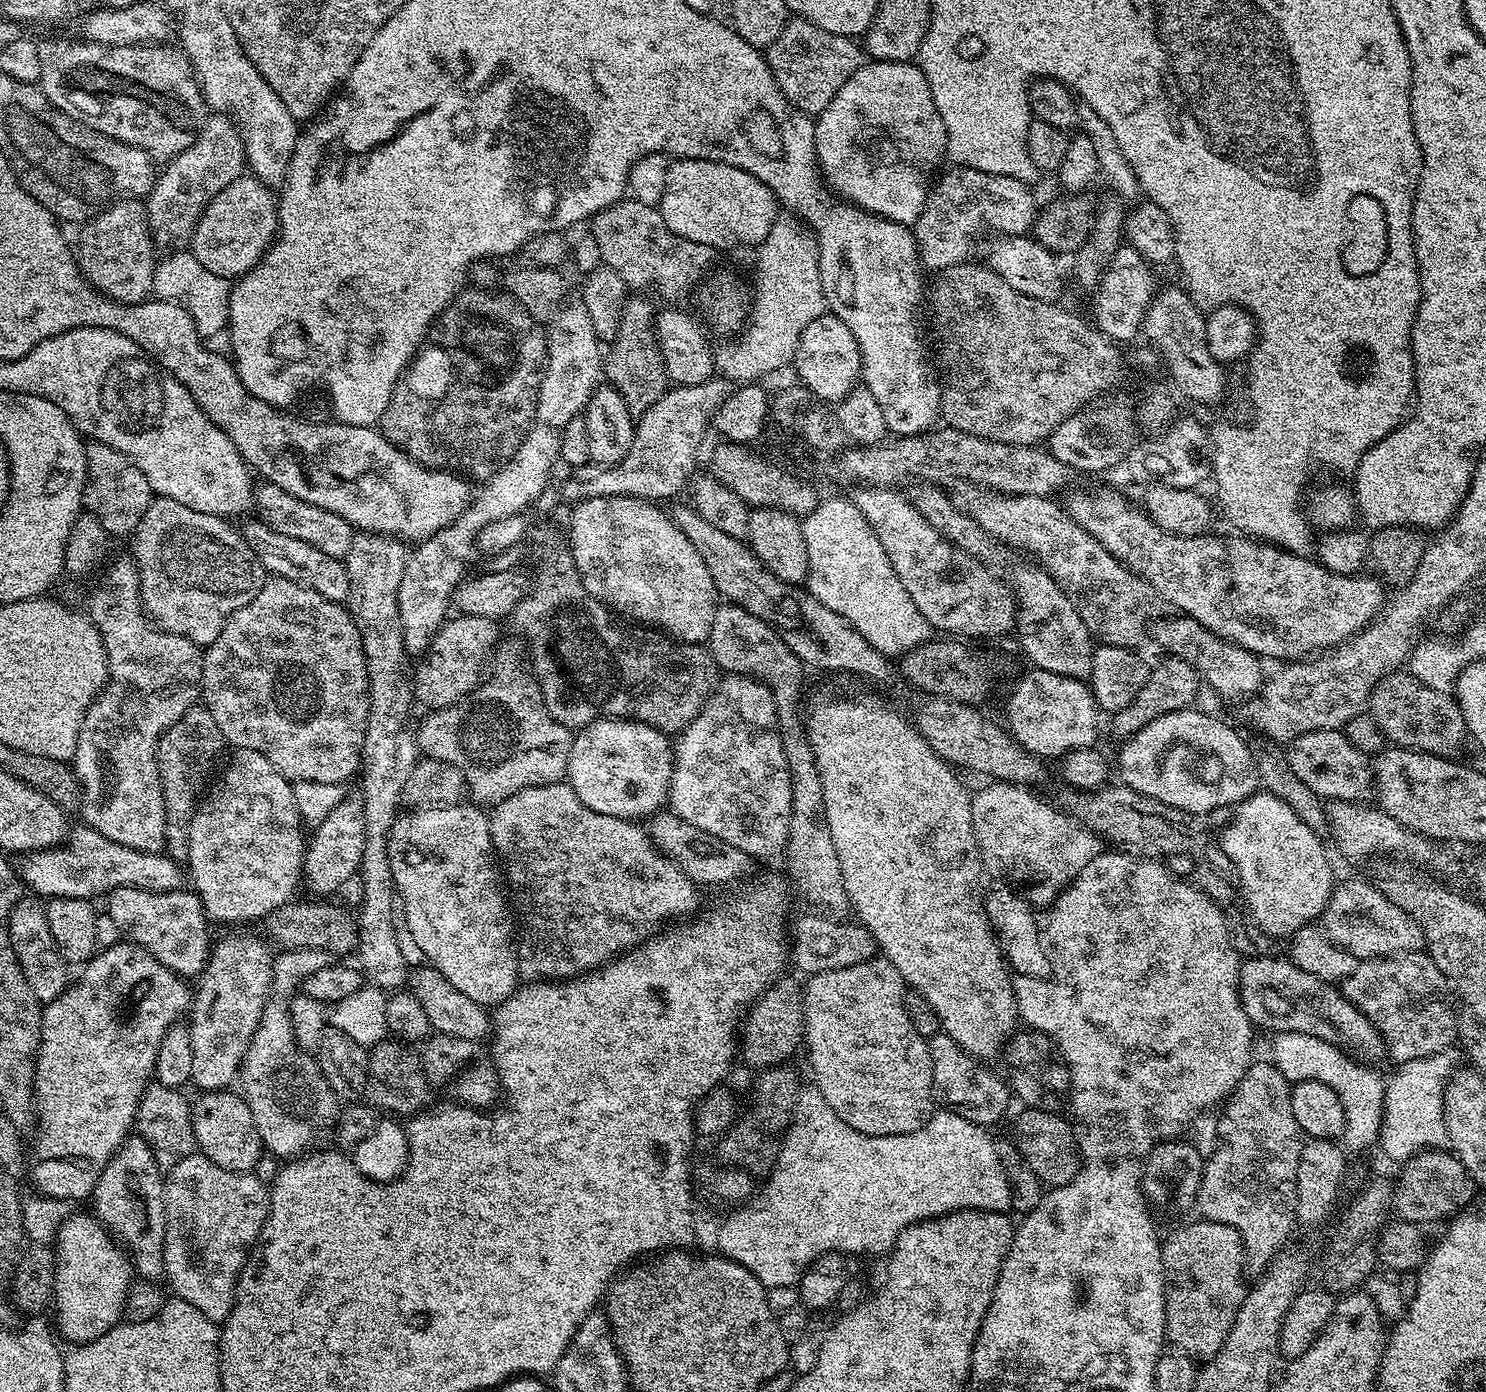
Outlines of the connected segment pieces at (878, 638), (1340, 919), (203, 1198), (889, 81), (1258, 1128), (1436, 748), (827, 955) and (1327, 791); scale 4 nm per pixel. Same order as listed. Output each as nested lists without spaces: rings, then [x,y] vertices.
[[[844,498],[821,499],[815,510],[803,517],[801,524],[808,562],[806,587],[812,596],[835,613],[842,614],[869,644],[890,658],[902,656],[931,639],[933,628],[919,613],[918,606],[911,601],[906,586],[903,586],[894,572],[894,566],[891,565],[878,534],[874,533],[870,522],[858,510],[855,501]]]
[[[1352,878],[1342,884],[1337,883],[1333,887],[1331,898],[1322,913],[1322,927],[1332,943],[1338,945],[1345,952],[1354,954],[1358,960],[1384,959],[1387,956],[1423,951],[1425,940],[1420,925],[1410,918],[1410,914],[1399,909],[1394,902],[1386,898],[1377,885],[1365,880]]]
[[[193,1154],[182,1158],[173,1168],[167,1169],[164,1181],[164,1205],[166,1206],[166,1238],[164,1239],[164,1276],[172,1283],[179,1299],[190,1302],[197,1310],[202,1310],[217,1326],[224,1319],[236,1301],[236,1283],[242,1266],[255,1246],[258,1234],[270,1210],[270,1188],[252,1172],[222,1170],[214,1166],[210,1158]]]
[[[903,60],[864,63],[846,78],[846,86],[834,94],[834,102],[815,117],[814,123],[816,162],[829,189],[841,201],[857,204],[863,212],[872,212],[899,224],[915,225],[941,167],[940,159],[945,159],[948,150],[946,126],[938,114],[938,106],[934,106],[934,94],[930,94],[926,74],[922,74],[920,65]]]
[[[1257,1059],[1242,1074],[1238,1086],[1232,1095],[1224,1101],[1219,1113],[1218,1134],[1220,1141],[1212,1156],[1204,1162],[1204,1173],[1198,1190],[1195,1207],[1200,1208],[1199,1215],[1205,1220],[1222,1222],[1234,1226],[1244,1243],[1244,1263],[1247,1271],[1259,1274],[1268,1263],[1285,1247],[1292,1227],[1297,1227],[1296,1207],[1298,1206],[1298,1158],[1306,1139],[1300,1131],[1298,1121],[1294,1119],[1294,1109],[1290,1107],[1292,1084],[1278,1070],[1271,1059]]]
[[[1408,670],[1389,674],[1373,690],[1367,711],[1378,722],[1387,743],[1398,748],[1456,758],[1470,740],[1459,703],[1449,693],[1426,686]]]
[[[808,912],[790,924],[790,960],[804,971],[813,976],[826,970],[842,970],[846,966],[854,966],[858,962],[871,960],[877,955],[876,940],[870,930],[859,922],[839,924],[828,916],[815,916]]]
[[[1331,728],[1330,730],[1314,730],[1313,732],[1302,734],[1291,741],[1287,754],[1290,766],[1294,770],[1294,774],[1298,774],[1298,779],[1301,782],[1306,782],[1306,786],[1310,786],[1310,790],[1314,790],[1314,794],[1318,794],[1325,801],[1351,800],[1353,802],[1364,802],[1367,801],[1367,796],[1371,797],[1373,795],[1373,765],[1367,755],[1364,755],[1350,744],[1343,731]]]

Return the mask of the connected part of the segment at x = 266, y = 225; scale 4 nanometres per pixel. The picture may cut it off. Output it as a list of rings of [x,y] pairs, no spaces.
[[[243,176],[211,200],[199,219],[191,255],[218,277],[236,280],[259,264],[279,229],[279,209],[273,191],[253,176]]]

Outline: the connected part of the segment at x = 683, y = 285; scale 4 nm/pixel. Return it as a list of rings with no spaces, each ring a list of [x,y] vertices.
[[[625,198],[593,216],[590,227],[592,227],[590,235],[594,238],[594,242],[598,242],[598,250],[602,254],[603,267],[617,272],[629,289],[648,290],[644,288],[653,288],[662,299],[668,300],[664,302],[672,306],[679,305],[681,303],[679,300],[686,299],[691,292],[695,293],[700,281],[713,267],[713,265],[711,266],[712,256],[714,256],[713,249],[674,234],[670,230],[670,226],[666,226],[659,207],[651,208],[637,200]]]

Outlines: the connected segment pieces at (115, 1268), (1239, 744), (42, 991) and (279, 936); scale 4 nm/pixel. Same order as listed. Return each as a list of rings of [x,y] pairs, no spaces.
[[[69,1215],[54,1241],[56,1277],[52,1298],[56,1308],[55,1327],[58,1332],[60,1327],[59,1335],[64,1335],[72,1346],[89,1344],[121,1323],[126,1294],[134,1283],[131,1259],[117,1247],[108,1229],[95,1215],[87,1215]]]
[[[1194,709],[1171,711],[1144,726],[1137,734],[1127,737],[1120,748],[1120,776],[1124,779],[1121,781],[1125,787],[1199,816],[1218,808],[1232,808],[1241,804],[1259,791],[1261,783],[1257,762],[1247,739],[1244,740],[1224,721]]]
[[[22,898],[12,907],[12,913],[8,919],[8,933],[22,974],[30,990],[34,990],[34,998],[39,1000],[41,1005],[46,1005],[54,998],[61,996],[68,987],[70,975],[68,976],[67,970],[69,969],[66,967],[64,957],[60,954],[59,946],[54,942],[54,936],[50,934],[50,926],[46,922],[44,913],[45,905],[39,899],[28,899]]]
[[[289,902],[278,906],[262,921],[263,935],[277,949],[298,950],[314,948],[332,953],[333,957],[344,958],[347,952],[355,953],[358,948],[358,924],[353,913],[347,907],[333,902],[316,902],[320,904],[296,904]]]

